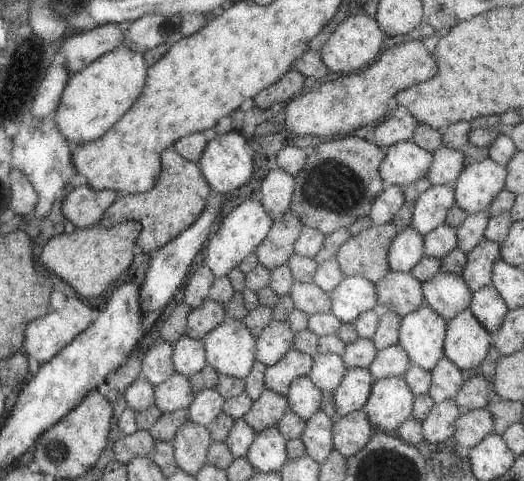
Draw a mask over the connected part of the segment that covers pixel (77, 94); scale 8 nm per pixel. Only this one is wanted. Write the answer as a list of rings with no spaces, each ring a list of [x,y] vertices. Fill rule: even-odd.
[[[120,46],[69,76],[51,120],[57,132],[67,141],[67,146],[71,152],[79,145],[102,137],[114,125],[114,122],[117,122],[118,118],[121,118],[130,109],[130,106],[140,95],[142,86],[146,81],[147,68],[139,53],[131,52]]]

